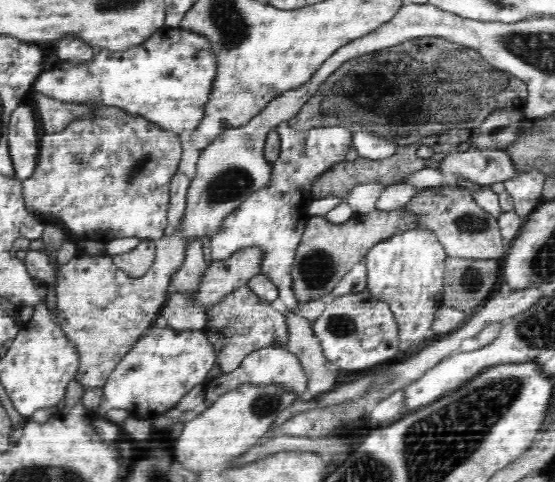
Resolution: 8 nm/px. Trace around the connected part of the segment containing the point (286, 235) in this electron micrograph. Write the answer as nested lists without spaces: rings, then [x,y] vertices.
[[[282,122],[276,130],[281,137],[280,155],[272,162],[271,181],[237,206],[223,221],[211,242],[212,261],[227,260],[237,252],[253,248],[265,256],[265,274],[279,290],[279,299],[286,311],[298,313],[300,301],[291,289],[290,267],[301,241],[302,233],[310,219],[309,204],[312,203],[312,189],[321,176],[331,172],[333,166],[345,161],[345,155],[352,148],[353,133],[338,126],[321,126],[309,130],[297,130],[290,123]]]

